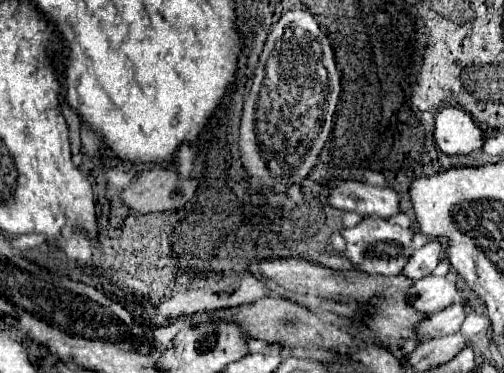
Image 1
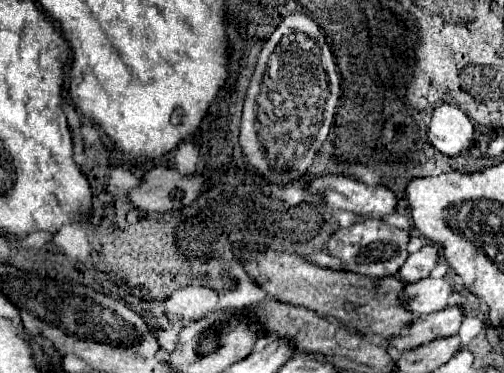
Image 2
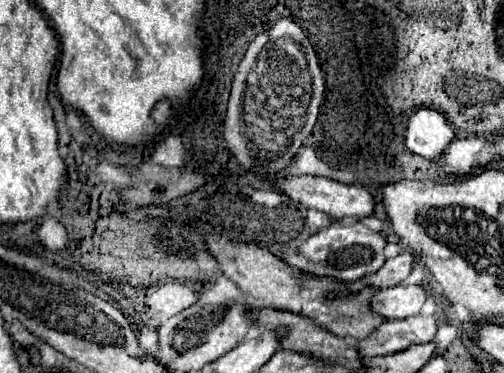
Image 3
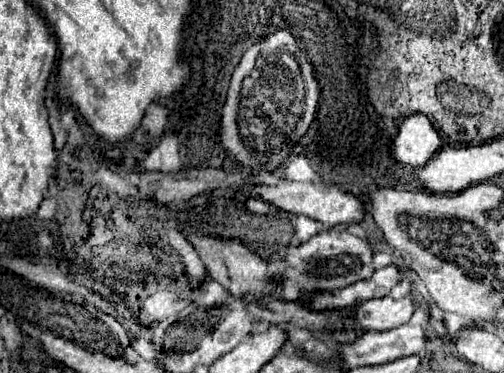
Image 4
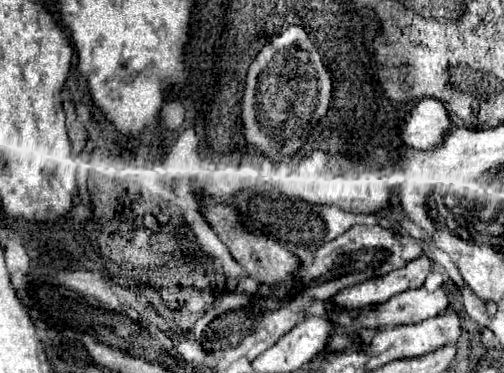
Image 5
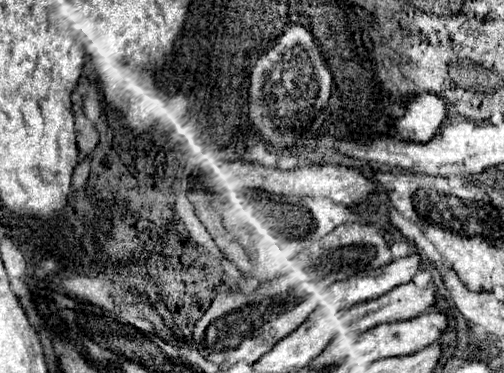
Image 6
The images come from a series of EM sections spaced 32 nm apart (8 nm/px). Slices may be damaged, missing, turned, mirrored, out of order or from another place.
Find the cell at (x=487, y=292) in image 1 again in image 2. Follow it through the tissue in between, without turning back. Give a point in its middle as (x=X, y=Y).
(x=478, y=219)

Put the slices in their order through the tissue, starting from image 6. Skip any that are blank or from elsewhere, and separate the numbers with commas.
6, 5, 4, 3, 2, 1

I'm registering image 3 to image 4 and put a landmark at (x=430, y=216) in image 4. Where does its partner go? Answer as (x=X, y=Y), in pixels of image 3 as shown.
(x=437, y=207)

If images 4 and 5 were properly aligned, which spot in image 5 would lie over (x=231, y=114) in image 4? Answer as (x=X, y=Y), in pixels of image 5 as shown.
(x=247, y=109)

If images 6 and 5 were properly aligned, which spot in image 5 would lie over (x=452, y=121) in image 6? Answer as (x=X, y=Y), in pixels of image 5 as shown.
(x=449, y=125)

